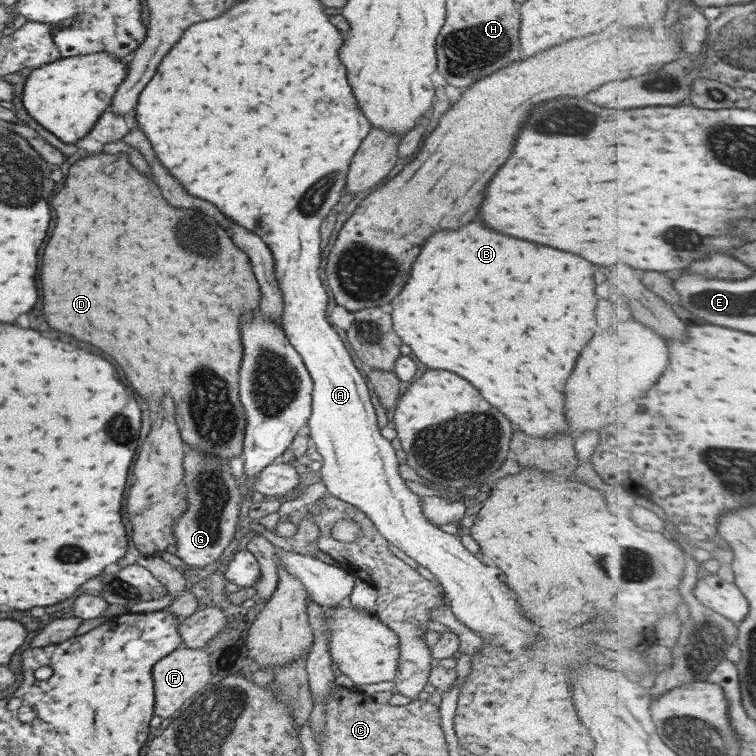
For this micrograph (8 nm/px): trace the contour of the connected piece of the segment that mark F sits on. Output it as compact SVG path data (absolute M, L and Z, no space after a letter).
M179 646L152 666L151 676L154 691L153 714L169 718L177 713L183 702L199 692L212 679L209 655L201 649Z

